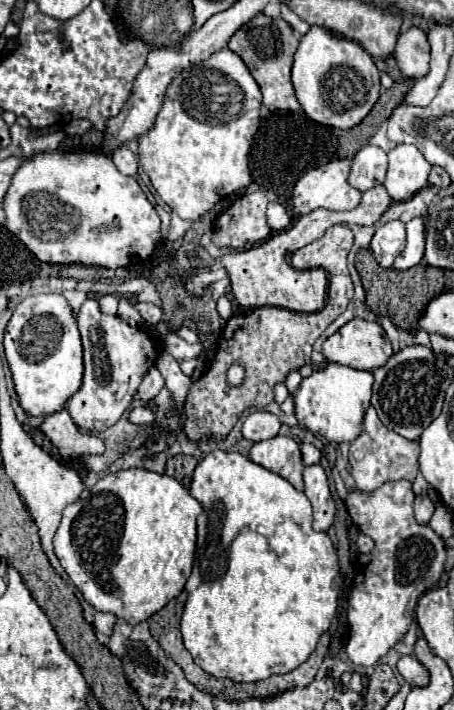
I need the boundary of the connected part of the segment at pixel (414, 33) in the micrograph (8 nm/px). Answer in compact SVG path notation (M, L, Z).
M409 27L395 45L395 61L405 77L421 79L429 71L429 41L423 29Z

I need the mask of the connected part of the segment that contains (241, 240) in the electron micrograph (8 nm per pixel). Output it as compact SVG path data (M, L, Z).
M257 191L237 199L213 227L217 247L245 249L263 241L271 233L265 217L265 209L271 199L285 203L285 197L275 195L273 191Z

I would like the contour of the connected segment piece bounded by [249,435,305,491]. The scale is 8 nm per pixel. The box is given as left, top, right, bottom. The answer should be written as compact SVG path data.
M273 437L251 447L249 459L261 467L285 477L295 489L303 491L303 459L299 443L291 437Z

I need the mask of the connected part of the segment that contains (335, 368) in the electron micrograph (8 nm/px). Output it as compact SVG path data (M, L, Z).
M327 363L321 371L313 371L305 377L293 393L295 417L299 425L315 435L323 435L333 443L351 443L363 431L363 417L369 407L373 387L373 373L345 367L339 363Z

